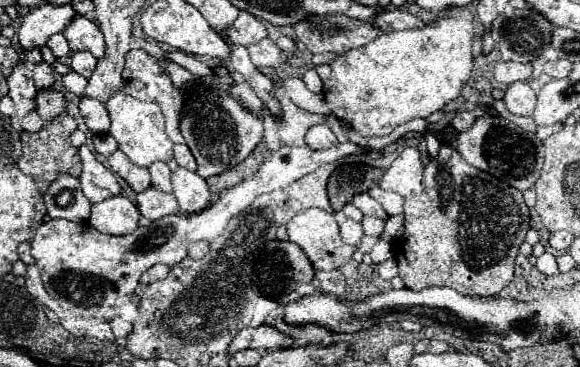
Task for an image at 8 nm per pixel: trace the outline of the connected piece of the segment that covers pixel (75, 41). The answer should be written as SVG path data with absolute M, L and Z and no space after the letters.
M74 16L74 20L70 22L70 26L64 32L72 52L80 52L80 50L88 50L92 52L96 58L104 56L104 36L100 32L100 28L96 26L96 22L84 18L84 16Z

